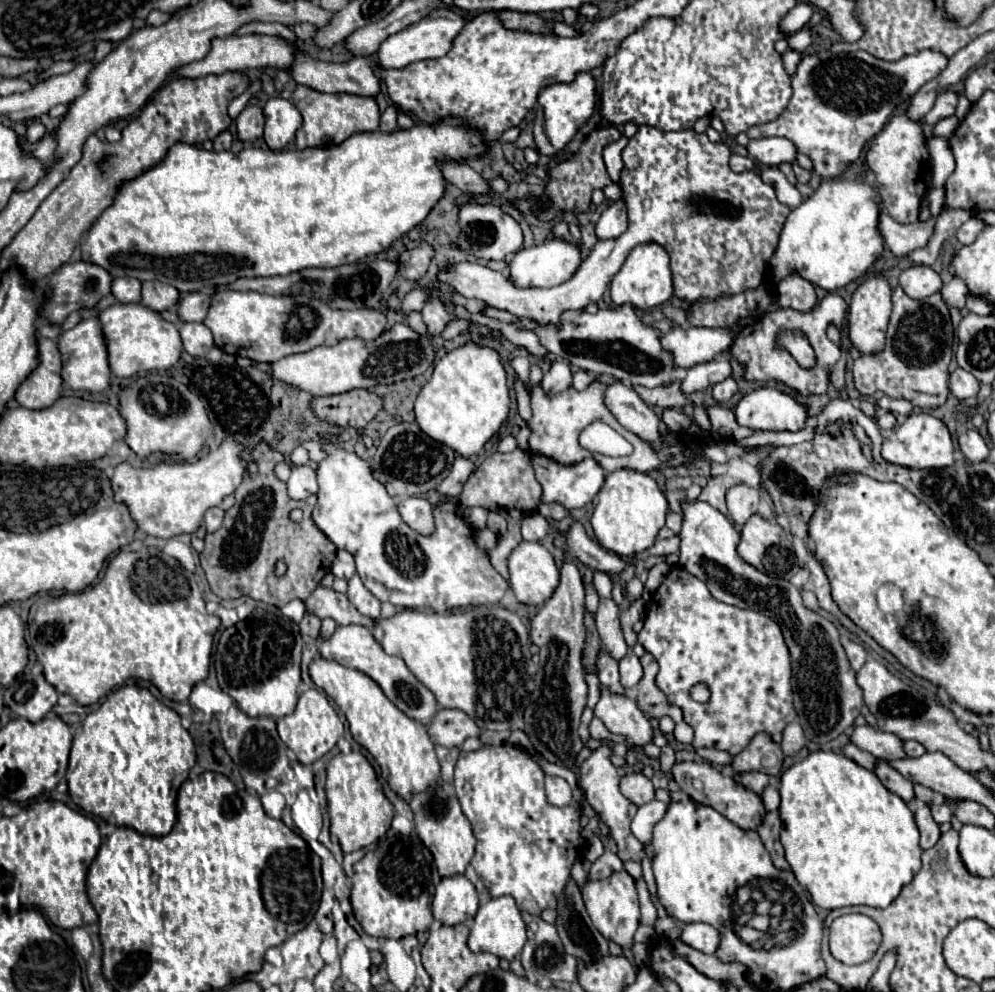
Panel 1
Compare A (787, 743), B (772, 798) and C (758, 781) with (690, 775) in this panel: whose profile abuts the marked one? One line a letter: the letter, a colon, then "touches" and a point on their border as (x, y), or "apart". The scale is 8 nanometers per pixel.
A: apart
B: touches (763, 803)
C: touches (745, 787)

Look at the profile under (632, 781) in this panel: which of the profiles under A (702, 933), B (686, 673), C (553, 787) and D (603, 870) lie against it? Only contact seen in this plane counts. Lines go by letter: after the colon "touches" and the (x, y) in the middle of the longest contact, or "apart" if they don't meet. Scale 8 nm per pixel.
A: apart
B: apart
C: apart
D: apart

